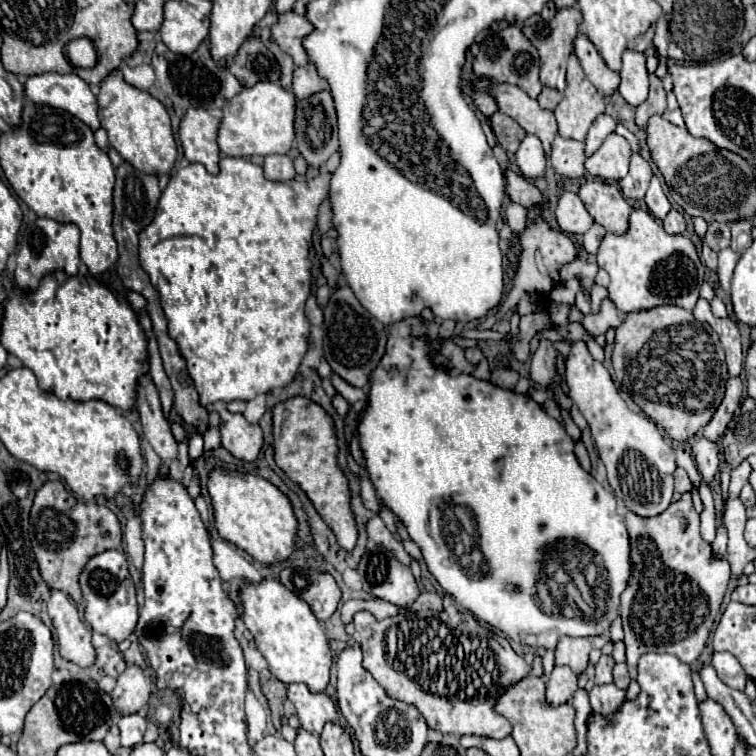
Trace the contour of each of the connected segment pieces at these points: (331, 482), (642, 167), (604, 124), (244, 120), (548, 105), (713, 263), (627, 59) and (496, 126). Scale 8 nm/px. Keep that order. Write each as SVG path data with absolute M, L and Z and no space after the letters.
M291 397L273 407L273 451L275 463L285 475L297 483L311 499L315 511L333 529L343 549L351 551L357 541L357 529L349 507L349 485L337 467L337 441L333 433L333 419L307 397Z
M633 153L631 155L631 165L629 165L629 173L625 179L619 181L621 193L629 199L643 199L645 191L649 187L649 179L651 179L653 171L649 167L649 163L639 155Z
M607 113L599 115L599 117L593 121L593 125L591 125L589 133L587 133L587 141L585 141L585 153L587 153L587 157L593 155L593 153L601 147L603 139L605 139L609 133L613 133L615 127L617 127L617 119L611 117L611 115L607 115Z
M259 81L253 87L241 89L231 101L223 105L223 119L217 133L217 145L223 155L233 157L251 157L251 155L271 155L287 153L293 145L293 115L295 115L295 97L287 93L281 85Z
M543 87L541 95L537 97L537 103L545 109L555 109L557 103L563 99L563 93L557 91L557 89L549 89L549 87Z
M703 243L699 257L701 257L703 265L707 265L709 269L713 269L713 271L715 271L715 267L717 267L717 253L715 253L713 249L709 249L709 245L707 245L707 243Z
M625 51L623 53L623 69L621 69L621 83L619 83L619 95L629 105L641 105L647 99L649 91L649 77L645 67L645 55L637 51Z
M499 111L491 117L491 129L493 129L499 145L507 151L509 157L517 151L521 139L527 135L527 133L519 127L517 121L513 121L511 117L507 117L505 113L499 113Z

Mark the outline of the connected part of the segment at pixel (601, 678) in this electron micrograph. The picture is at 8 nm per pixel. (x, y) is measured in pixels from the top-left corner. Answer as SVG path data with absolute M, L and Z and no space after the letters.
M601 655L597 665L595 665L595 683L611 683L611 669L613 669L615 661L611 655Z

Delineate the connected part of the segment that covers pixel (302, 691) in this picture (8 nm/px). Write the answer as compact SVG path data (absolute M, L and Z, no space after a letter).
M291 683L287 699L295 705L297 717L303 729L319 735L327 721L339 719L339 709L327 693L311 693L303 683Z

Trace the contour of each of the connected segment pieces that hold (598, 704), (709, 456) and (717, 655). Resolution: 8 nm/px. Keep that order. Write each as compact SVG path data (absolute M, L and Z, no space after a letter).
M615 683L611 685L593 685L589 691L589 701L593 711L599 711L603 715L609 715L617 711L625 699L625 689L619 689Z
M695 435L691 439L691 451L697 461L697 469L705 481L711 481L719 471L719 447L715 441L705 439L703 435Z
M714 652L711 660L711 665L715 669L718 677L731 689L745 689L745 681L747 675L743 671L743 667L739 665L739 661L727 652Z

